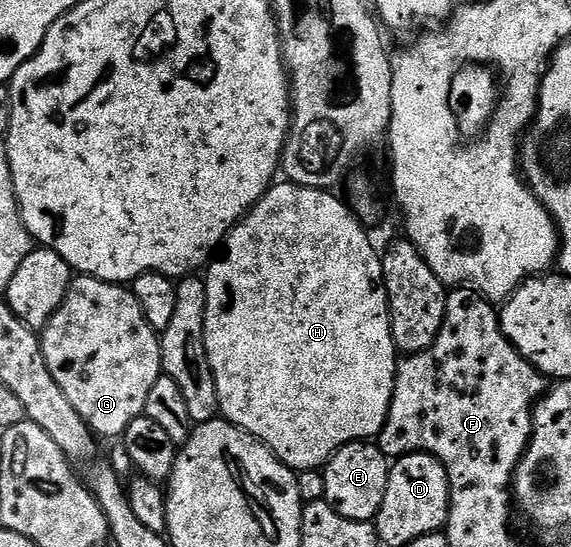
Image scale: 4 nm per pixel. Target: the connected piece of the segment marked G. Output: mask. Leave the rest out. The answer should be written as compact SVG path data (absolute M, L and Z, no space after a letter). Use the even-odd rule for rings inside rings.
M91 275L71 278L60 309L40 333L40 342L48 373L98 437L117 440L136 417L145 415L148 393L164 374L159 332L148 325L133 290Z

